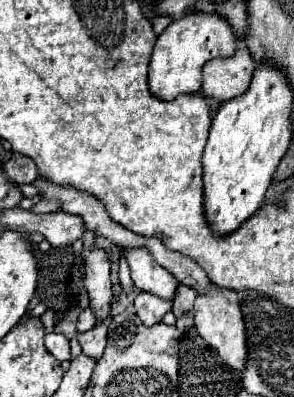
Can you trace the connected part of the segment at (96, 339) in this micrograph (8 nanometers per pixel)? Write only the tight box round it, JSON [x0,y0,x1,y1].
[79,318,111,360]

